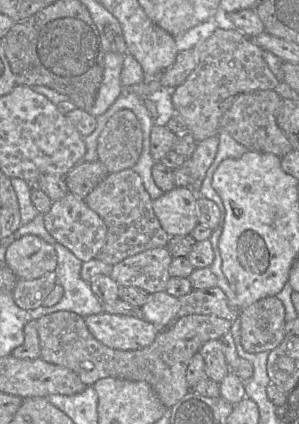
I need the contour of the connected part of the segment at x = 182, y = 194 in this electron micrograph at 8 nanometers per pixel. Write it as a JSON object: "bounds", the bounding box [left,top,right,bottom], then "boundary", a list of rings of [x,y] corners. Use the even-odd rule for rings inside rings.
{"bounds":[153,186,199,237],"boundary":[[[176,186],[153,200],[154,212],[170,237],[190,235],[199,224],[198,197],[191,187]]]}

